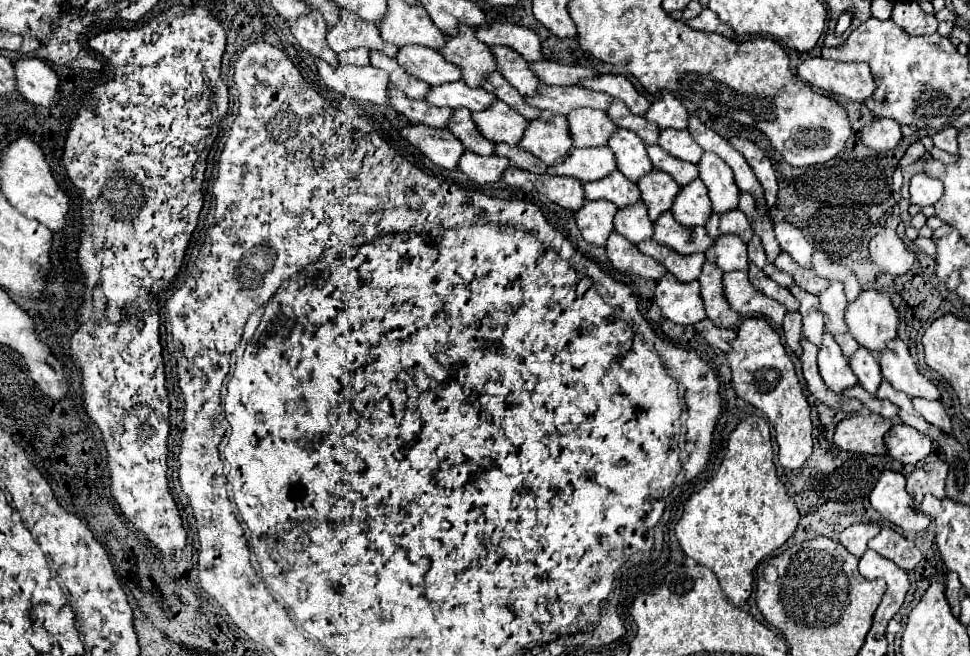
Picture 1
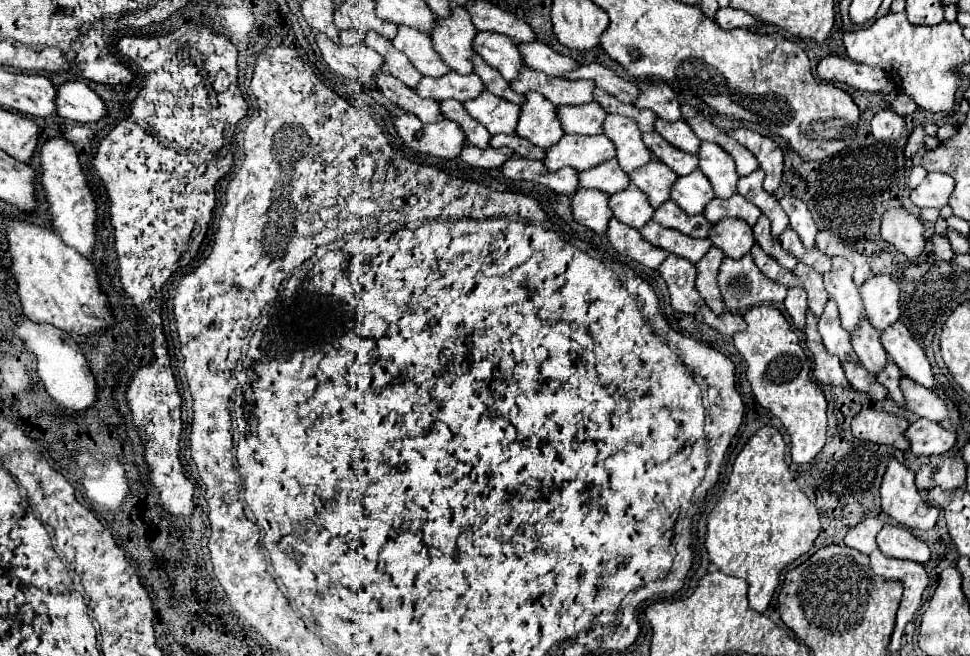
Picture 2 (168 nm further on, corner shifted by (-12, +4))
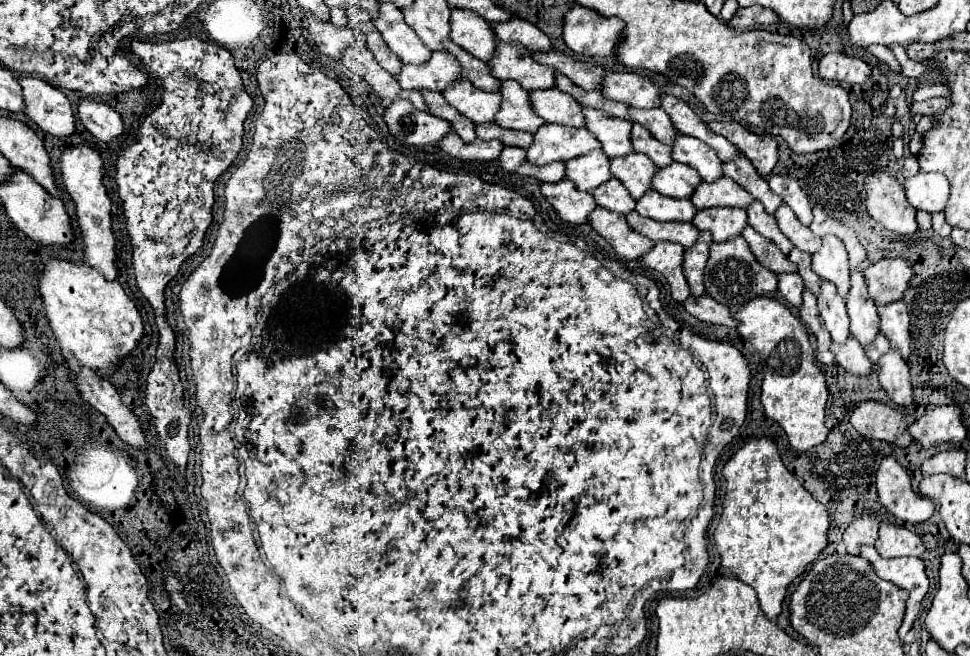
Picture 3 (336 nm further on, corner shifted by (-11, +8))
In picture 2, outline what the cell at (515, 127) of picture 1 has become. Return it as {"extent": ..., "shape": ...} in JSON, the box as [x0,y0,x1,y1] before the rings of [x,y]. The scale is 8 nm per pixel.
{"extent":[463,91,519,135],"shape":[[[483,91],[479,97],[465,101],[463,107],[475,121],[483,123],[491,135],[515,133],[519,105],[513,105],[505,99],[497,99],[493,93]]]}

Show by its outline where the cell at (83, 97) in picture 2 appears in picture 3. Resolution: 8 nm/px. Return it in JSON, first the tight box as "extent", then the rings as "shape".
{"extent":[78,99,124,141],"shape":[[[94,99],[78,101],[78,119],[94,137],[102,141],[110,141],[124,131],[120,115],[110,105],[98,103]]]}

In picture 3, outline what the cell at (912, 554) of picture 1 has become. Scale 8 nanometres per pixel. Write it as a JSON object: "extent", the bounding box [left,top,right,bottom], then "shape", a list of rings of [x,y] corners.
{"extent":[876,523,926,557],"shape":[[[880,523],[880,537],[876,541],[876,549],[882,557],[920,557],[926,551],[922,539],[916,533],[892,523]]]}

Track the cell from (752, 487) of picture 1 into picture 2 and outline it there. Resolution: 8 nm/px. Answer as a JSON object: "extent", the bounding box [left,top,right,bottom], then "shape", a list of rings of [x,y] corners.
{"extent":[705,427,821,613],"shape":[[[763,427],[759,429],[749,443],[741,449],[733,463],[733,471],[727,483],[727,489],[723,491],[717,507],[713,513],[707,517],[707,539],[705,547],[711,557],[711,561],[725,573],[733,577],[743,577],[749,583],[749,603],[757,613],[765,613],[773,593],[779,585],[779,575],[781,571],[797,561],[801,555],[805,555],[811,547],[813,541],[817,539],[821,531],[819,523],[819,511],[815,503],[799,489],[795,479],[789,473],[789,467],[785,463],[785,441],[781,433],[775,427]]]}

